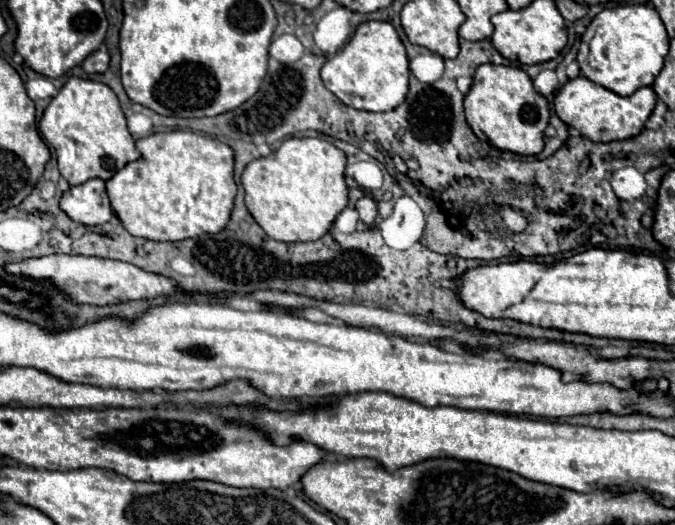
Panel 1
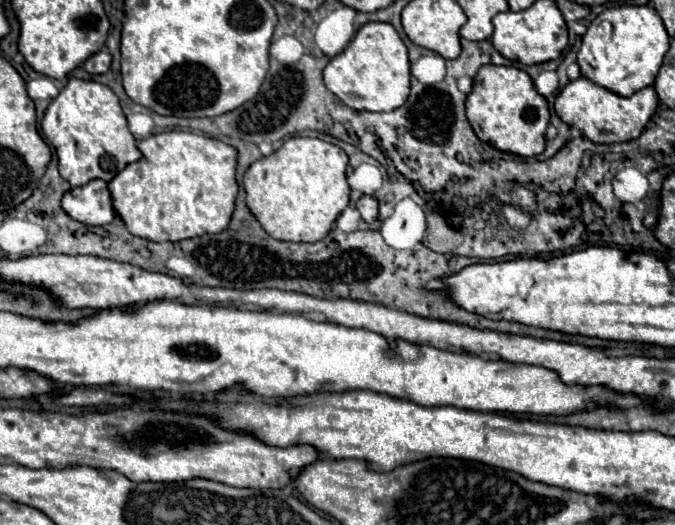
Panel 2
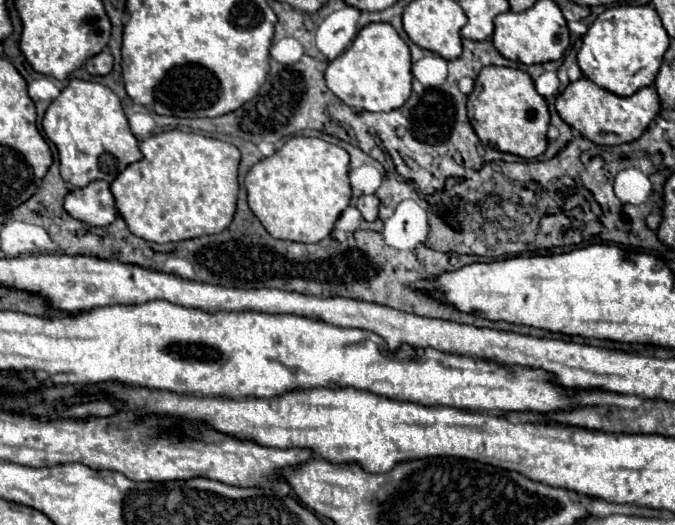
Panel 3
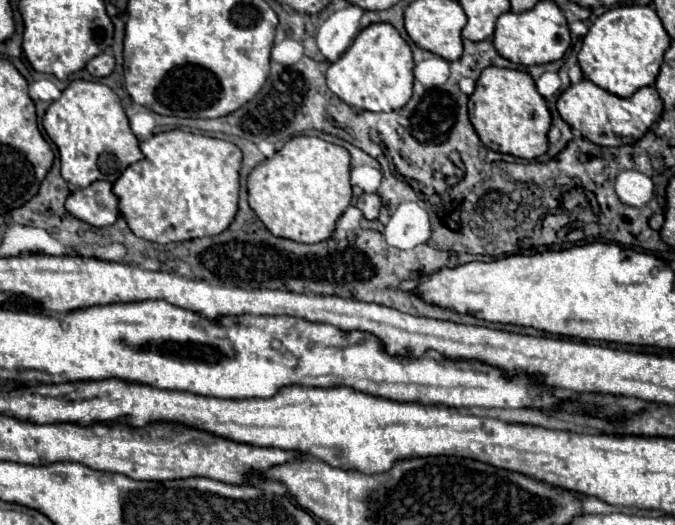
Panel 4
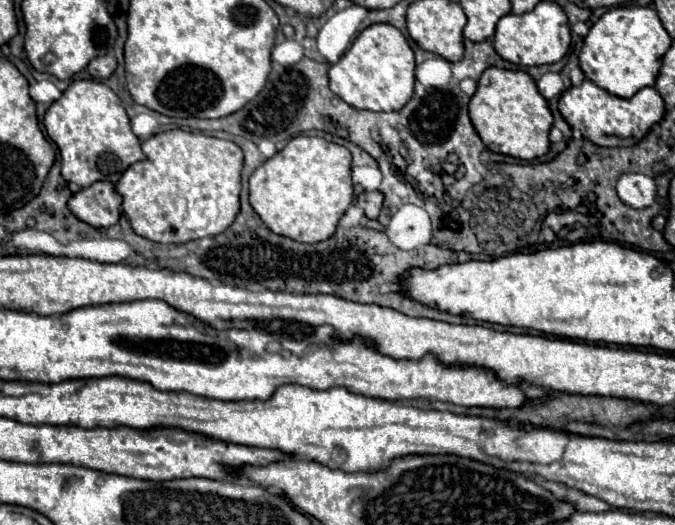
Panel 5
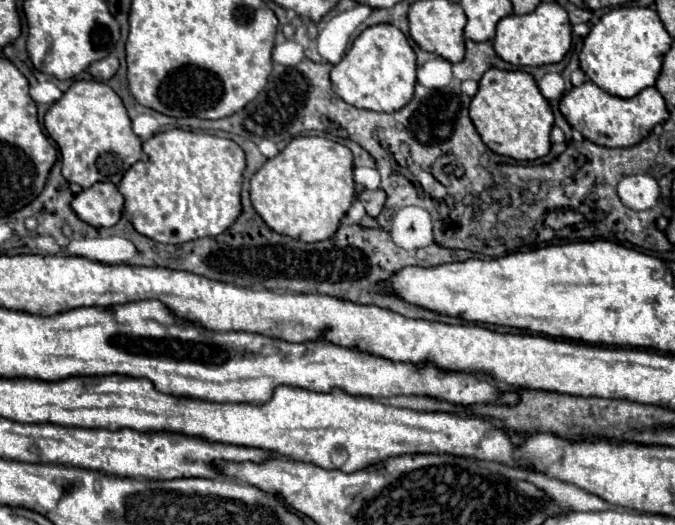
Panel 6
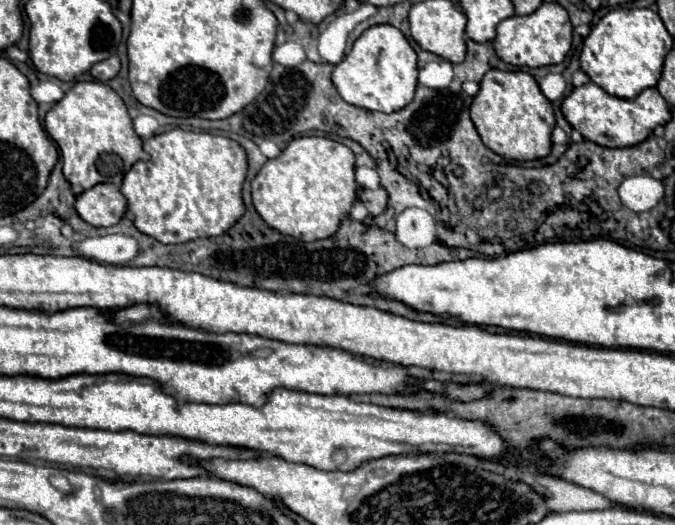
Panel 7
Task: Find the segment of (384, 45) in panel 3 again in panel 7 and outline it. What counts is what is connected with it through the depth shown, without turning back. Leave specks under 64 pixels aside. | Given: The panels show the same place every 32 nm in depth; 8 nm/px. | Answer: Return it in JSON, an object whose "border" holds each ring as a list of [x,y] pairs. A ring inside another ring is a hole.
{"border":[[[380,24],[362,32],[346,58],[334,66],[332,82],[338,88],[340,96],[352,106],[378,112],[396,112],[410,104],[414,98],[418,84],[416,62],[416,52],[406,36],[390,24]]]}

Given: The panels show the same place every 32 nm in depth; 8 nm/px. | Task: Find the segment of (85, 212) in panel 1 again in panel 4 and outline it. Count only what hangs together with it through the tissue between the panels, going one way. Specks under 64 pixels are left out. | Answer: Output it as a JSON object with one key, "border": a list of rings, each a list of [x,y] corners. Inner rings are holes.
{"border":[[[106,180],[72,192],[66,200],[66,208],[72,216],[96,228],[112,226],[120,214],[118,196],[112,192],[112,182]]]}

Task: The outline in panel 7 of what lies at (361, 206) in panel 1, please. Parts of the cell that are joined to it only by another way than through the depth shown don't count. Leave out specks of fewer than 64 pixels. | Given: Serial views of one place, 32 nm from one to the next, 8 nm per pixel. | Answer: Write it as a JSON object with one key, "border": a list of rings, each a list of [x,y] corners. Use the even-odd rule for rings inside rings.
{"border":[[[378,186],[376,190],[364,190],[360,194],[360,200],[366,206],[366,210],[372,216],[376,216],[376,214],[380,214],[386,208],[386,204],[388,204],[388,192],[382,186]]]}

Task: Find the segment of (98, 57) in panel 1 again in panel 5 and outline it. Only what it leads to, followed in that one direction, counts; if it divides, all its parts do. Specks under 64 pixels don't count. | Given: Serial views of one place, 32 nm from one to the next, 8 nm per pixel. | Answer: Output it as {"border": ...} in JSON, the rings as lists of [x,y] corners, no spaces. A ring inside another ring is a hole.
{"border":[[[106,54],[106,56],[100,56],[96,60],[92,60],[92,64],[88,64],[88,72],[96,78],[96,80],[106,80],[110,78],[110,74],[116,70],[118,62],[112,54]]]}

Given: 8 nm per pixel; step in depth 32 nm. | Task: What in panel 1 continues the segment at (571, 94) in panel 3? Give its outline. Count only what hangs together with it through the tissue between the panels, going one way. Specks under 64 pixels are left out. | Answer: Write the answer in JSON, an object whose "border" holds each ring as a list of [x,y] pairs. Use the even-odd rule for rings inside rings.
{"border":[[[578,76],[574,80],[568,80],[558,90],[554,100],[554,110],[564,124],[580,130],[580,134],[590,138],[592,142],[614,142],[614,140],[628,140],[638,136],[646,120],[650,118],[656,100],[658,100],[656,92],[650,86],[636,90],[632,96],[618,96],[594,84],[592,80]]]}

